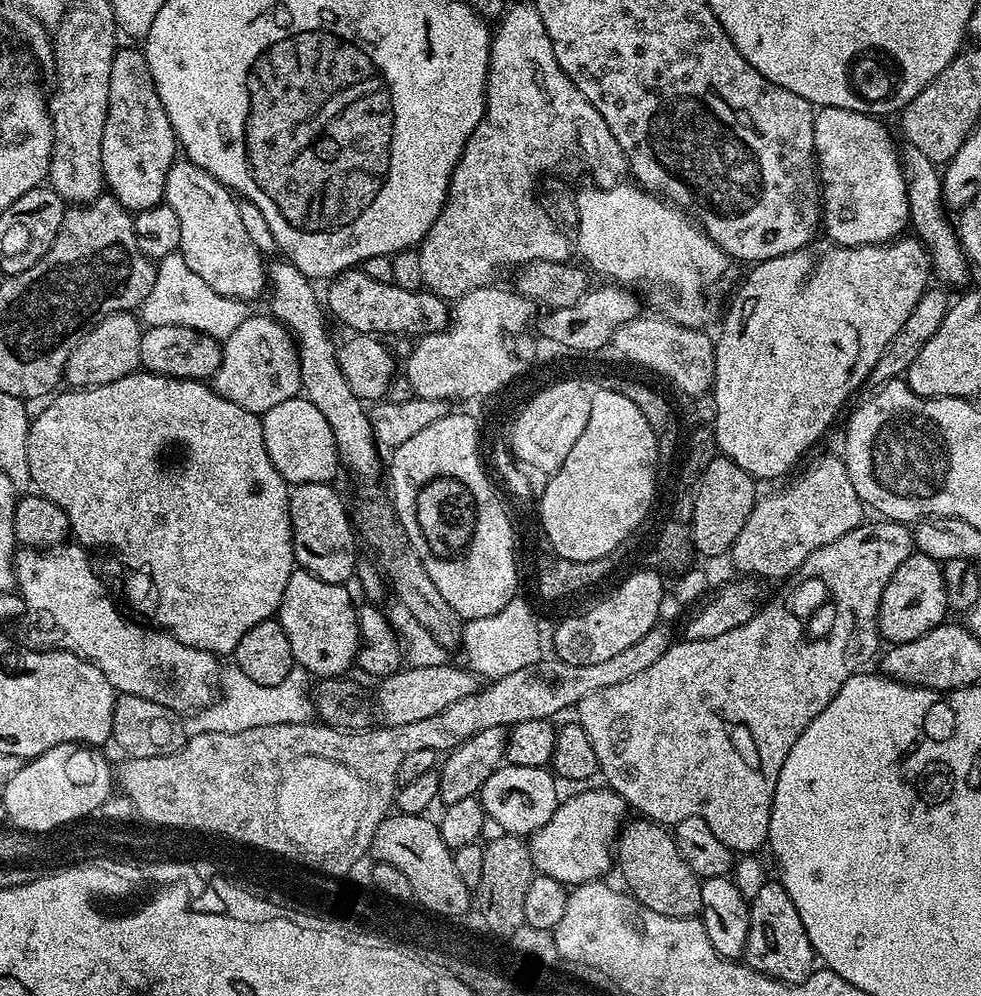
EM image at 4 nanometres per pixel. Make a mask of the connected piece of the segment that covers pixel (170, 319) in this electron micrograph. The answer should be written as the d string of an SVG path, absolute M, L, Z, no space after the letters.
M179 251L171 252L169 256L159 260L155 267L153 289L138 309L139 319L147 327L190 326L190 330L210 334L222 342L234 330L238 330L249 316L250 308L245 301L235 300L231 296L220 295L212 290L203 278L198 278L198 274L194 274L194 270L186 266Z

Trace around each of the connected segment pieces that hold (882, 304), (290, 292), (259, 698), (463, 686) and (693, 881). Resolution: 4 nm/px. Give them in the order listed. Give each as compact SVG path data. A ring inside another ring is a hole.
M915 238L857 248L820 239L790 254L759 261L737 290L732 305L727 305L720 337L714 340L716 361L710 393L716 404L716 447L719 455L742 466L757 482L786 475L800 455L823 438L836 415L845 411L844 403L871 377L886 342L898 334L902 322L910 318L910 310L918 306L918 298L930 287L928 252Z
M280 258L275 262L269 263L266 268L266 301L268 300L267 311L273 320L283 324L289 332L292 333L296 341L296 353L300 359L300 391L302 396L308 399L318 408L319 413L330 424L330 430L333 431L334 442L336 443L336 452L339 456L339 463L349 468L356 476L376 476L381 475L382 464L380 468L380 456L378 445L374 434L372 433L372 422L370 419L369 409L366 407L365 401L358 399L354 394L354 390L350 390L350 386L346 383L346 378L342 375L342 366L338 366L338 358L336 357L338 348L328 337L328 330L324 326L324 316L326 318L326 308L316 297L313 281L302 275L293 264L289 264L287 260Z
M235 666L221 671L218 676L218 695L211 704L187 715L184 732L188 736L198 734L238 734L238 730L250 730L253 726L278 726L279 724L306 724L313 719L310 677L303 668L296 666L278 686L261 686L242 674Z
M445 662L438 666L422 666L414 668L411 666L401 667L399 672L383 677L374 691L374 712L381 725L393 728L394 726L406 726L409 722L420 722L422 718L432 718L434 714L442 714L454 702L462 702L470 694L480 691L482 687L481 677L467 667L455 668L451 662Z
M647 818L629 819L620 829L614 849L614 860L620 864L624 875L623 887L637 905L646 907L670 918L699 917L702 910L701 877L686 866L682 854L678 854L676 837L663 824Z

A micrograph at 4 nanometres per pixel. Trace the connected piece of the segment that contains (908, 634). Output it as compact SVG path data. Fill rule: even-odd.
M913 551L912 556L894 570L894 578L890 578L886 590L882 590L878 621L881 637L889 645L914 642L914 638L922 638L922 634L934 630L934 626L945 623L947 616L944 615L949 612L941 561Z

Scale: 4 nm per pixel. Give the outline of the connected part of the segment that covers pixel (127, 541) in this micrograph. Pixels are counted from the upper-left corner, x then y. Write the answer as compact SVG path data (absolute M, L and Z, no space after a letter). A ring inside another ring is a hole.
M143 370L131 372L126 378L118 378L118 382L110 382L106 386L61 391L45 404L48 405L37 416L35 413L28 425L28 474L34 488L36 484L35 491L57 504L66 514L75 543L88 550L113 548L120 555L121 562L140 575L136 588L144 592L144 596L134 597L132 604L145 616L145 621L169 632L186 646L210 652L217 658L231 657L246 630L258 626L258 622L273 619L279 613L286 582L290 582L297 567L288 509L290 485L267 454L261 417L250 410L242 410L242 406L234 406L234 402L219 396L216 389L207 383L159 376Z

